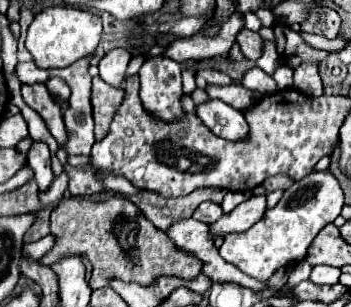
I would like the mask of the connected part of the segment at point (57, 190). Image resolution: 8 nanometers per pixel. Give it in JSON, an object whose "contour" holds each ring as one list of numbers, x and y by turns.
{"contour":[[61,171,61,175,55,175,55,179,51,181,49,189,39,191,41,205,53,205,53,203,61,201,65,191,67,191,67,187,69,187,69,175,67,175,67,171]]}

